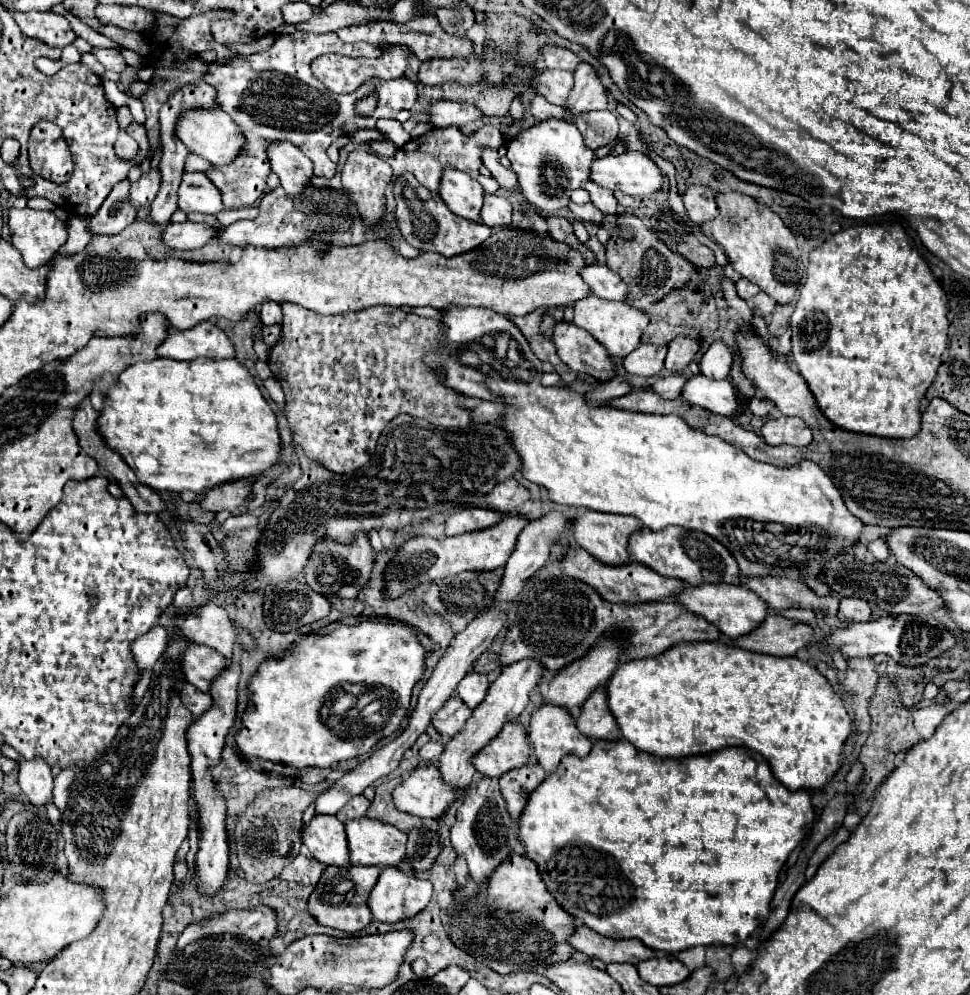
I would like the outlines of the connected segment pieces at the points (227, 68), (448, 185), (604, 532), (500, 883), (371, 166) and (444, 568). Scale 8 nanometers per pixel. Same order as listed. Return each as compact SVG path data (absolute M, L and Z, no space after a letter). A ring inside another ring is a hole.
M291 32L279 34L273 46L259 54L239 56L231 62L215 62L205 72L205 82L217 90L217 104L227 112L245 136L245 146L239 156L227 166L211 166L203 172L221 192L223 206L247 208L253 206L267 190L267 178L271 166L267 166L267 146L273 140L291 140L313 162L313 174L331 178L335 176L335 164L327 156L331 142L347 136L359 128L373 128L377 118L395 118L399 110L411 110L417 100L417 86L409 78L381 81L372 79L353 94L339 96L327 90L311 72L311 62L323 54L335 53L352 58L376 58L380 47L366 42L344 43L335 32L329 34L305 34ZM377 94L377 106L369 114L359 114L355 102Z
M453 168L443 170L437 194L443 198L443 202L453 214L479 222L479 210L483 206L483 188L469 174Z
M579 512L571 518L571 530L575 542L605 564L623 564L629 560L627 542L629 536L641 528L641 522L631 516L603 514L603 512Z
M509 854L483 886L467 876L465 886L457 886L453 892L453 904L445 912L449 916L447 934L453 944L499 974L519 970L541 974L551 962L569 960L573 954L567 946L573 918L547 894L535 862L527 856Z
M363 148L351 152L343 166L345 190L369 226L381 224L385 210L385 188L391 182L391 176L393 170L387 160L369 154Z
M503 516L497 526L477 530L471 534L461 534L461 536L447 536L447 538L431 538L431 536L413 536L405 540L387 568L383 570L383 580L385 580L385 598L393 600L399 598L407 592L411 592L415 586L423 582L437 582L447 576L455 576L465 570L473 572L489 572L507 562L511 556L511 550L515 550L517 534L523 530L527 524L525 518L521 516Z

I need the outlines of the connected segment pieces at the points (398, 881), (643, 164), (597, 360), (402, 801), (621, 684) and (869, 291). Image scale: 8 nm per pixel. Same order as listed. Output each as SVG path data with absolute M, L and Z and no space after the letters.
M383 868L375 888L369 894L367 906L377 922L399 922L419 914L431 900L433 886L427 880L405 876L401 870Z
M627 150L621 156L609 154L605 158L595 158L591 162L589 178L601 188L637 196L657 194L663 186L663 174L657 164L633 150Z
M555 322L553 340L557 346L557 356L571 370L593 376L597 382L607 382L615 376L615 366L607 350L591 334L579 330L579 326L569 322Z
M417 766L409 778L405 776L405 780L391 792L393 804L397 810L419 816L419 818L441 818L455 802L463 800L465 790L451 790L451 786L447 786L441 780L441 774L435 766Z
M691 642L691 644L679 644L671 650L665 650L663 654L655 656L655 658L645 658L645 660L631 660L621 664L609 686L607 686L607 696L609 696L609 706L613 716L617 718L617 724L625 736L625 740L629 740L635 748L661 756L661 758L685 758L685 756L697 756L697 754L711 754L717 752L721 748L729 748L729 746L739 746L739 748L749 748L753 752L759 752L771 766L773 776L791 792L797 790L823 790L837 774L837 770L841 768L841 756L843 756L843 744L851 734L851 718L847 714L847 708L841 700L839 694L835 694L835 690L829 686L829 682L825 680L823 674L819 674L819 670L815 666L811 666L809 662L801 662L799 658L791 656L791 658L775 658L775 656L765 656L765 654L757 654L757 652L749 652L749 650L739 650L737 646L725 644L725 642Z
M867 224L867 226L851 226L849 230L837 234L833 240L825 242L823 246L815 248L809 256L809 268L807 268L807 280L801 288L797 306L791 314L791 362L797 366L797 372L807 382L811 394L815 396L815 402L823 416L835 424L837 428L843 428L847 432L859 432L859 434L873 434L883 438L913 438L921 428L921 398L925 396L927 388L937 376L937 368L941 364L941 354L947 348L947 296L937 282L937 278L929 272L923 256L915 248L913 240L905 234L901 224Z

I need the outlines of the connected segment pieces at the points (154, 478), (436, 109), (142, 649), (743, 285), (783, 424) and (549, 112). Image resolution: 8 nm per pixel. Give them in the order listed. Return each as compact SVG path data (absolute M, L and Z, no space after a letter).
M201 322L187 330L169 332L163 344L157 348L157 356L165 358L137 362L119 374L117 384L109 388L105 406L97 418L97 430L105 440L107 448L121 454L121 458L129 464L139 482L159 492L191 490L195 494L203 494L205 490L215 488L223 482L263 474L277 462L277 418L271 406L261 396L249 370L233 358L233 344L223 330L219 330L211 322Z
M437 100L431 104L431 108L427 110L429 114L429 124L433 128L445 128L445 126L459 126L465 122L473 122L473 120L485 120L485 116L481 112L477 112L475 106L465 104L465 102L453 102L453 100Z
M155 626L147 634L139 636L131 644L131 654L137 664L137 674L141 676L145 670L151 670L155 662L161 658L163 650L167 646L167 628Z
M741 278L735 286L737 286L737 294L739 294L743 300L749 300L749 298L753 298L755 294L761 292L761 290L759 290L753 282L749 282L747 278Z
M781 416L777 420L767 420L761 426L761 438L771 444L789 444L789 446L807 446L811 444L811 430L807 430L807 424L801 422L801 418Z
M533 96L531 98L531 114L537 118L537 120L543 120L543 118L559 118L563 114L563 108L561 106L555 106L555 104L549 104L543 96Z

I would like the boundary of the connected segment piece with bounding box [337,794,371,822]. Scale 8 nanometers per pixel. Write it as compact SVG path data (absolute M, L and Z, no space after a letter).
M361 794L361 796L355 796L355 798L351 798L349 802L347 802L347 806L343 806L343 810L339 810L337 812L337 818L341 820L341 822L345 822L345 820L351 820L351 818L363 818L365 816L365 812L367 812L367 808L369 808L369 800Z

